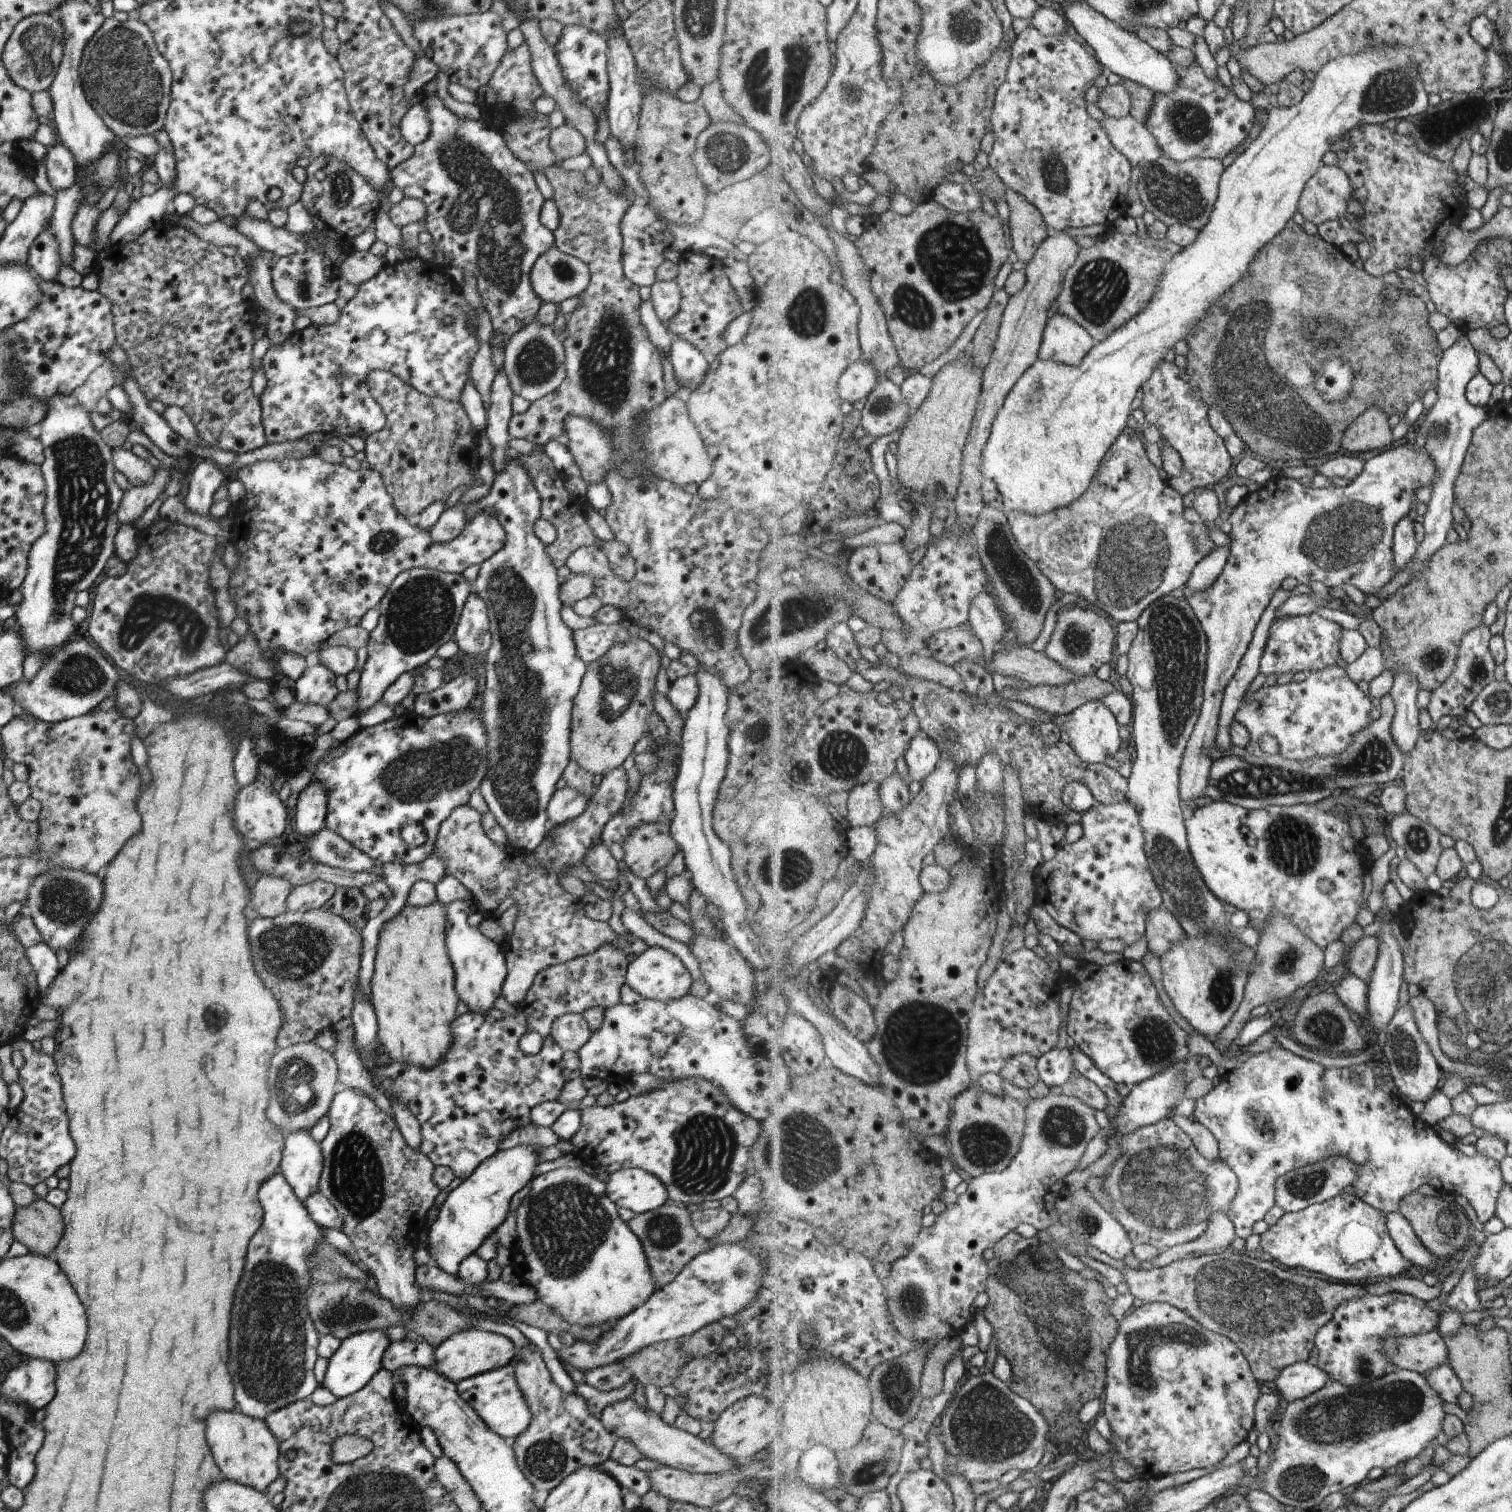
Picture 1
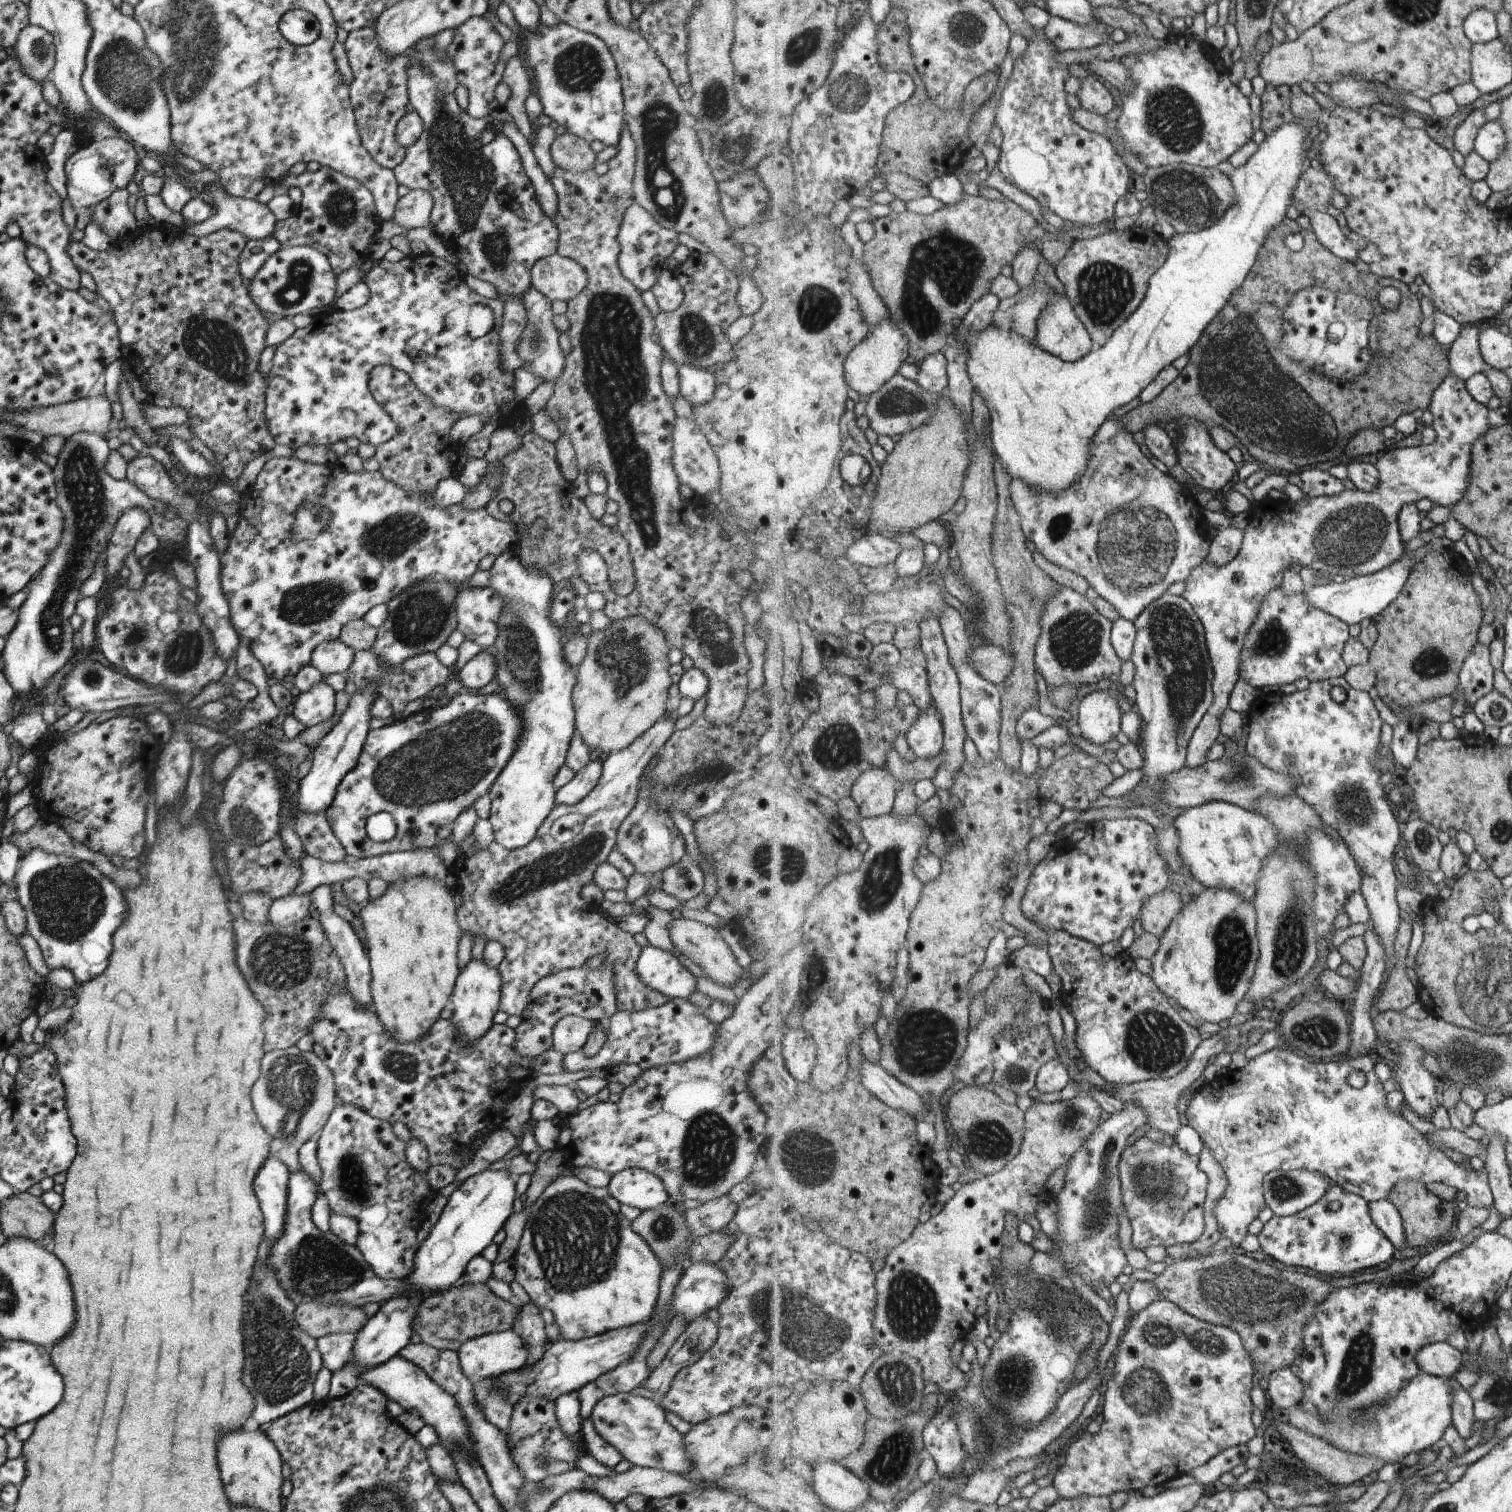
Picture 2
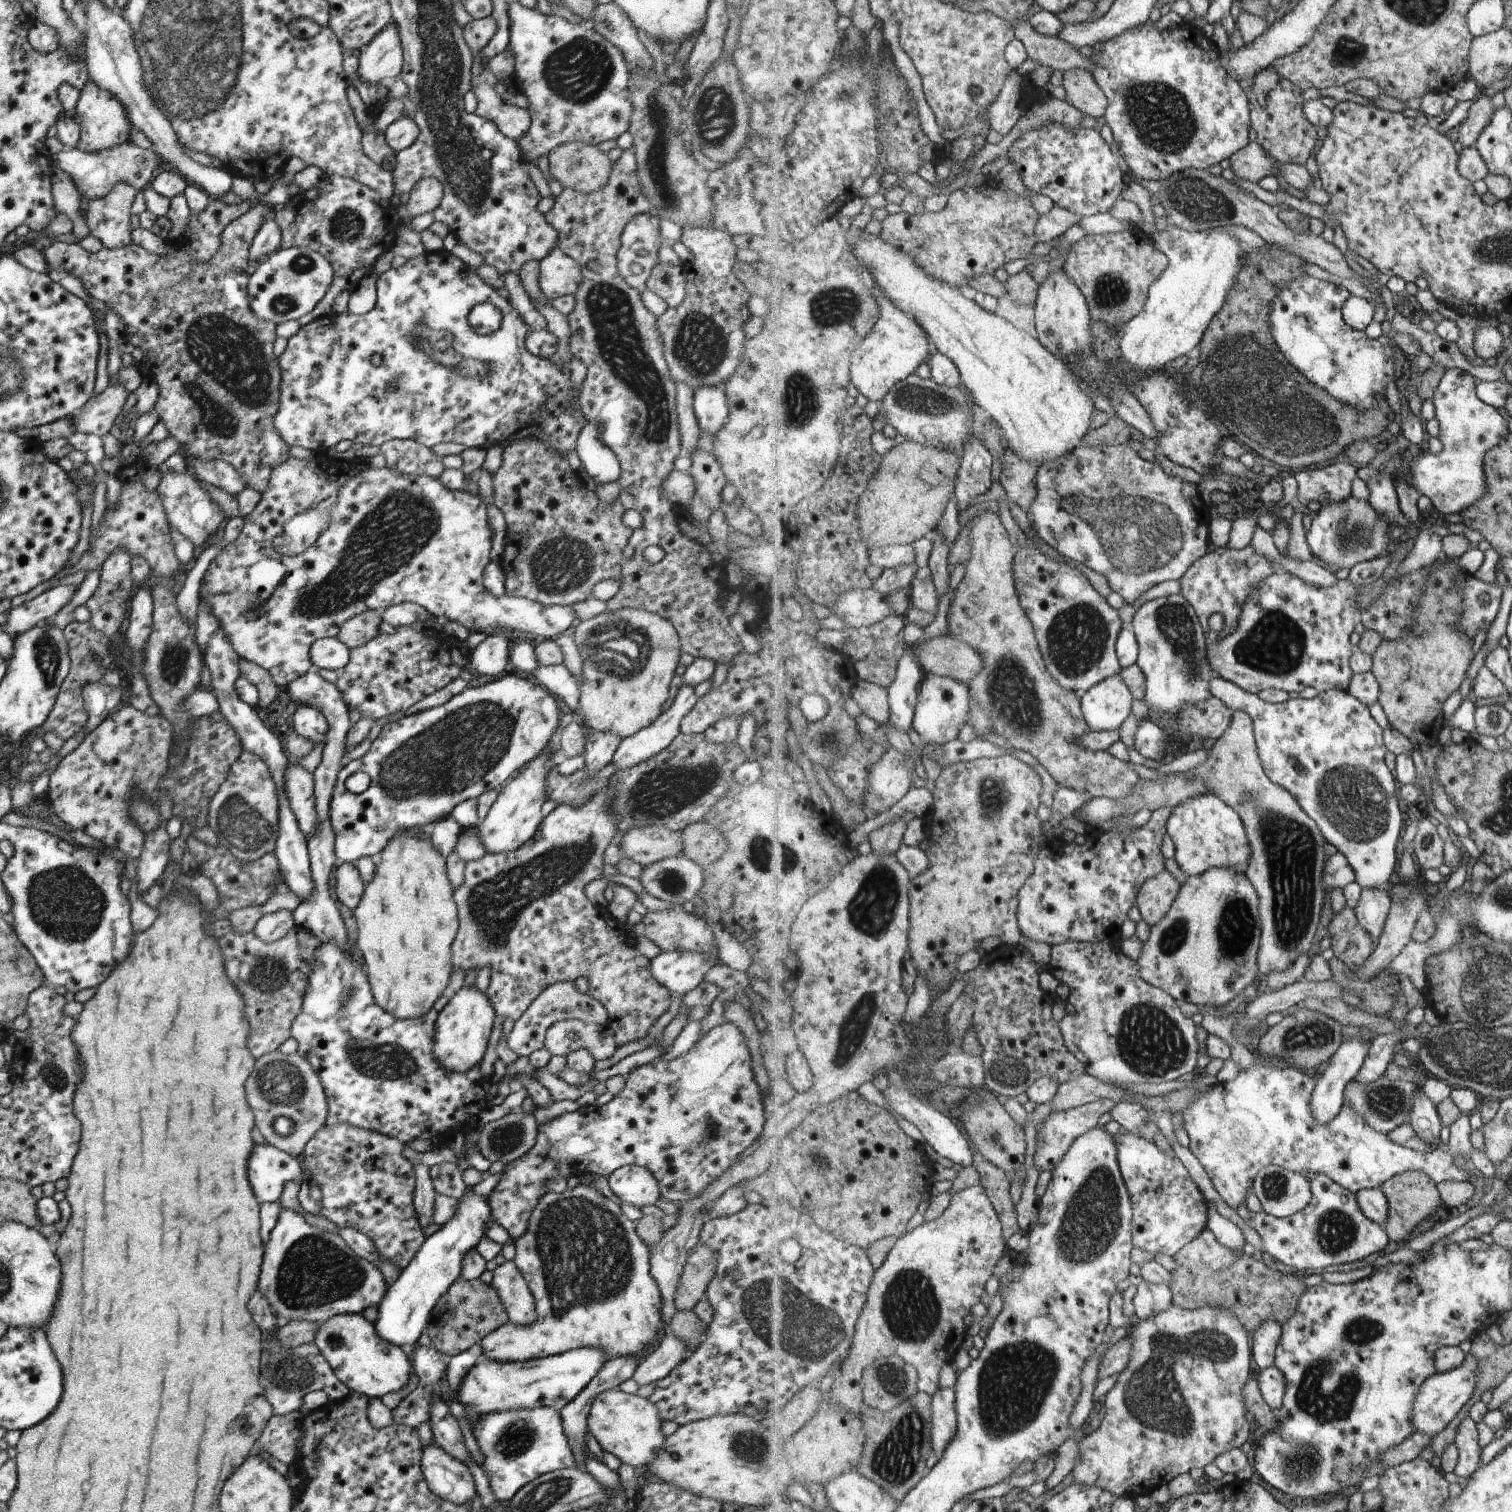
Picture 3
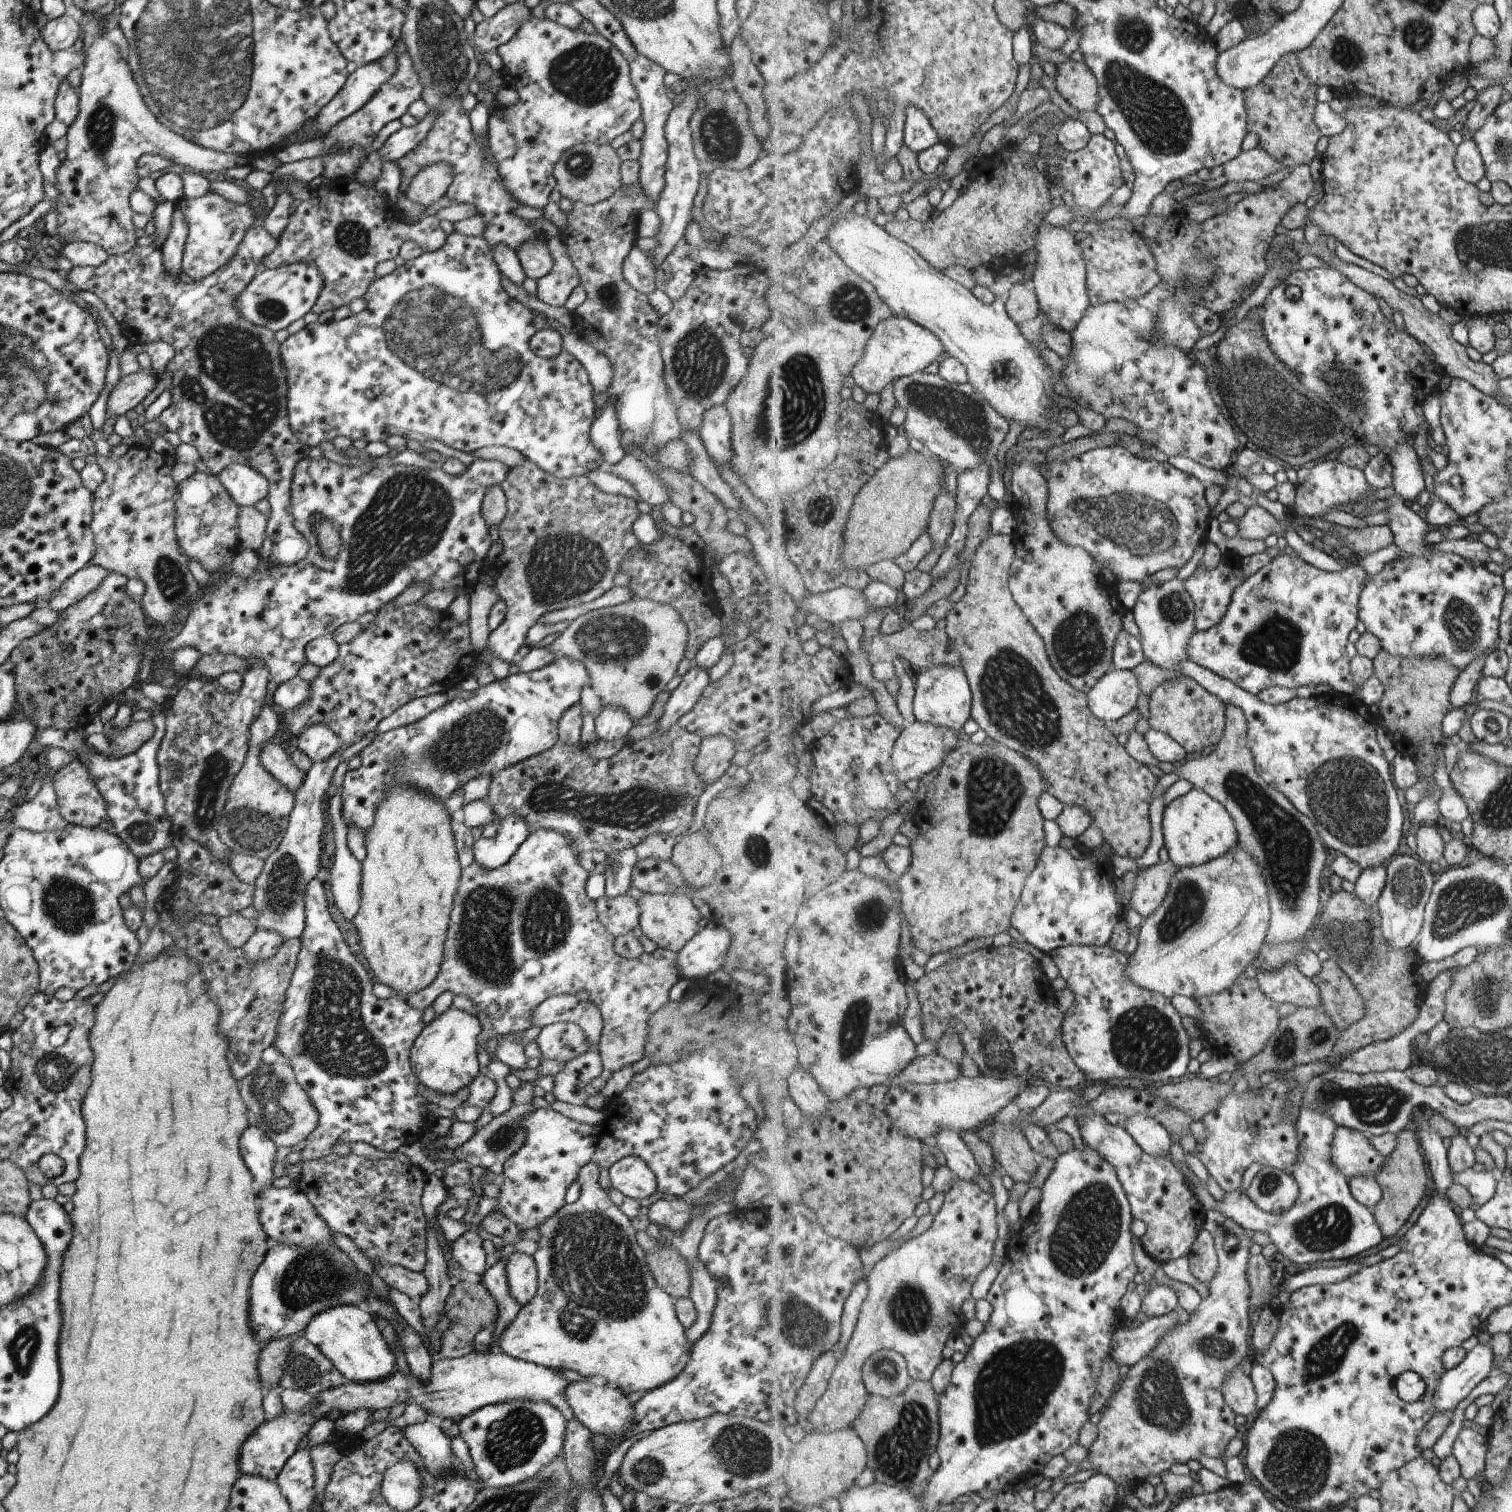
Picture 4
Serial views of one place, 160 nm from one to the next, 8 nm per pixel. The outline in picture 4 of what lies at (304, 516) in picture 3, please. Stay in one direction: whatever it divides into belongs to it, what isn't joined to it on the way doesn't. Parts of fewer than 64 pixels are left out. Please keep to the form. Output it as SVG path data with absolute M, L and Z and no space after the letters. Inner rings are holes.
M251 226L241 244L235 246L233 258L201 280L190 280L177 276L171 278L161 262L157 248L134 246L127 253L107 256L103 264L90 268L71 266L65 278L77 290L88 291L99 298L105 309L123 328L127 326L142 342L162 341L171 345L175 355L165 365L171 374L170 403L157 421L168 434L175 433L181 443L193 446L198 453L198 465L210 474L217 475L229 464L240 463L249 466L267 480L267 500L270 514L263 530L263 543L257 551L271 566L291 565L300 562L309 548L306 539L292 526L289 510L289 484L293 468L301 458L307 457L307 446L303 446L289 428L286 406L286 376L279 356L279 346L273 332L264 327L250 324L241 318L233 302L245 289L251 278L261 268L261 260L271 254L276 239L267 236L261 227Z

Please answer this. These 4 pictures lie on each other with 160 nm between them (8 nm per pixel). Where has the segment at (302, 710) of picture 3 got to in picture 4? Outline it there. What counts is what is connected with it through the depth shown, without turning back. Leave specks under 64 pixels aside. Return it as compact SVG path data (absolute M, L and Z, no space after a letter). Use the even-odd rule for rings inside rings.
M311 724L303 728L297 738L297 749L301 750L311 763L327 760L337 752L340 746L339 738L325 724Z

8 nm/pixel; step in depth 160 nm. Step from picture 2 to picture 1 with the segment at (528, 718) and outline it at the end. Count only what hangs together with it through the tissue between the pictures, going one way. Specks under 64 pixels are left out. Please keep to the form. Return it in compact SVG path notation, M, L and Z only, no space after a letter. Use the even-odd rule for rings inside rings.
M510 451L505 452L505 468L501 472L497 472L497 476L493 478L493 484L487 495L483 496L481 500L477 500L479 504L475 504L471 510L473 512L484 512L491 510L491 516L501 524L505 536L505 544L503 548L497 550L490 558L479 564L479 571L477 577L472 584L473 594L477 594L485 606L487 606L488 630L490 632L490 646L485 652L484 670L485 682L483 682L483 694L481 708L479 708L479 716L485 728L485 750L487 750L487 773L483 781L479 784L478 790L481 797L484 799L488 812L495 818L495 822L501 826L501 830L505 832L509 845L514 846L517 850L526 851L529 853L533 851L544 840L547 830L547 816L545 808L555 791L555 783L562 777L563 770L569 762L569 730L570 730L570 713L572 708L572 701L575 694L578 692L579 684L583 674L585 673L587 664L583 663L575 653L575 646L572 638L572 631L563 624L560 618L561 600L559 600L559 578L556 576L556 569L552 566L549 556L545 554L545 546L541 544L541 540L533 533L533 524L540 517L540 499L538 492L535 489L534 483L527 470L521 466L521 462L517 460L519 455Z

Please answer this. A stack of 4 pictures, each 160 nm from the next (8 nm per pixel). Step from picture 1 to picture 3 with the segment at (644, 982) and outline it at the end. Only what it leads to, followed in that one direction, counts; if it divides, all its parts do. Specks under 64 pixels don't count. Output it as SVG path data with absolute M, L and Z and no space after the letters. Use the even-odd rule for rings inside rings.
M659 952L657 956L649 961L649 974L655 978L657 984L663 986L667 991L674 995L683 996L686 992L693 990L702 982L704 974L711 969L712 966L719 963L718 958L707 958L703 954L695 954L695 952Z

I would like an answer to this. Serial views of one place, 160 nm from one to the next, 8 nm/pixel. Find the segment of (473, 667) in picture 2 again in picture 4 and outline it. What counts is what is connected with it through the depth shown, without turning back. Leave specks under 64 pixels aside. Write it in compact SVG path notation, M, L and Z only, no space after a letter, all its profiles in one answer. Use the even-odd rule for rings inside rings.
M528 459L508 468L499 486L505 498L506 510L498 526L503 550L493 568L497 570L496 594L504 598L507 612L503 622L487 636L484 647L499 660L511 663L515 661L517 650L524 644L523 634L543 614L591 602L613 587L612 579L619 570L619 564L629 550L640 544L631 532L631 524L639 518L640 513L631 498L600 492L584 476L559 479L540 470Z

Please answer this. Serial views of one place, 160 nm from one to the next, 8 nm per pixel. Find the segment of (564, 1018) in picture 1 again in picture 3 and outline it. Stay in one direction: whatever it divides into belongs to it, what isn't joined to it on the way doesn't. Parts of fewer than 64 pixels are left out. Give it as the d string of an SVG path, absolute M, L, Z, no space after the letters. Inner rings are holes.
M578 1019L551 1024L545 1030L543 1047L549 1054L563 1057L584 1049L595 1061L609 1058L617 1048L613 1030L606 1024L587 1023Z

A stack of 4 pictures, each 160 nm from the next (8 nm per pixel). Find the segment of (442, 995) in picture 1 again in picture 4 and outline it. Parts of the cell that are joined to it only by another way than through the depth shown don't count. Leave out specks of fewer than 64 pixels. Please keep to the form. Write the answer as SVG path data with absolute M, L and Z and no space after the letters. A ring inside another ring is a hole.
M395 784L395 786L387 788L385 798L376 806L373 824L367 828L367 832L365 832L363 836L366 854L365 858L363 858L363 862L360 863L360 902L359 909L355 916L353 916L351 922L357 930L360 941L359 945L362 948L361 953L367 961L371 972L373 972L374 981L389 987L397 996L403 998L404 996L411 996L411 994L415 994L419 990L424 990L435 980L435 976L438 976L441 962L443 962L443 944L445 944L445 936L447 936L449 914L451 914L454 894L458 888L461 869L454 848L453 836L451 834L450 820L452 816L447 814L442 800L435 800L431 794L425 794L425 792L421 792L421 790L409 788L409 786L403 786L403 784Z

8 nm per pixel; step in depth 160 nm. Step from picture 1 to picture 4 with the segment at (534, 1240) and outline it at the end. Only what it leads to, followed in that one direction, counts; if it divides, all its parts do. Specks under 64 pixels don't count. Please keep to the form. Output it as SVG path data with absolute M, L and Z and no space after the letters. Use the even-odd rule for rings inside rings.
M591 1162L581 1167L575 1179L581 1187L579 1188L579 1198L573 1204L564 1203L553 1216L545 1218L539 1224L537 1228L539 1239L535 1241L537 1249L531 1255L537 1278L535 1296L533 1296L532 1300L529 1300L529 1304L525 1304L525 1306L520 1308L515 1318L509 1322L509 1326L499 1334L496 1346L498 1350L507 1354L507 1356L523 1360L524 1362L545 1366L546 1368L568 1369L577 1372L577 1374L587 1379L600 1381L601 1384L615 1384L617 1388L621 1388L620 1392L623 1395L631 1392L645 1393L653 1390L653 1388L657 1388L657 1386L661 1386L661 1384L665 1384L665 1382L669 1382L671 1378L675 1378L675 1374L679 1374L683 1370L684 1361L690 1354L690 1348L685 1340L684 1329L677 1322L677 1318L675 1318L674 1300L655 1284L655 1280L652 1280L648 1264L645 1264L644 1252L635 1240L636 1229L632 1226L633 1222L599 1188L599 1184L597 1184L599 1172L599 1168L595 1164L591 1164Z

